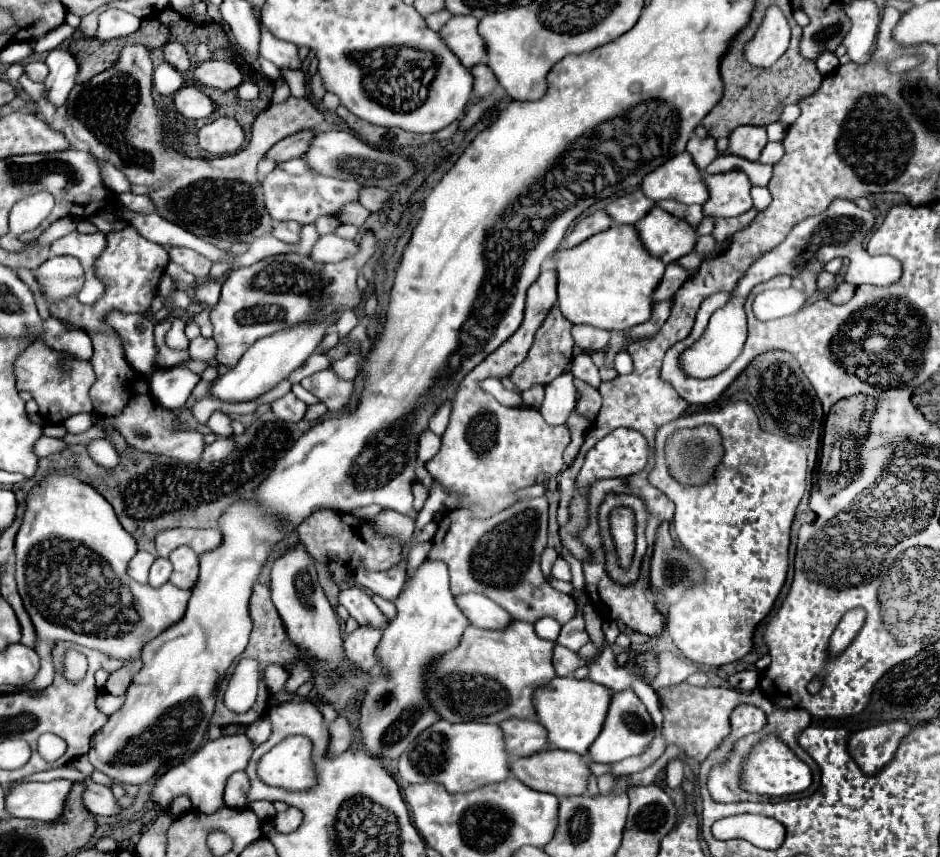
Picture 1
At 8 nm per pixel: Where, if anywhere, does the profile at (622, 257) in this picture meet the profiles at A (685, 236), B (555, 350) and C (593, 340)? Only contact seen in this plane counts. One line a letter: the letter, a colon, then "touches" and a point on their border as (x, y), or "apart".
A: touches (644, 247)
B: touches (562, 314)
C: touches (591, 325)

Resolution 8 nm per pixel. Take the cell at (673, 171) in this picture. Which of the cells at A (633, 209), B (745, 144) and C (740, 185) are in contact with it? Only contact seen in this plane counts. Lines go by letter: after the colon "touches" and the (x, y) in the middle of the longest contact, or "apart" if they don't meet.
A: touches (645, 195)
B: apart
C: touches (706, 188)

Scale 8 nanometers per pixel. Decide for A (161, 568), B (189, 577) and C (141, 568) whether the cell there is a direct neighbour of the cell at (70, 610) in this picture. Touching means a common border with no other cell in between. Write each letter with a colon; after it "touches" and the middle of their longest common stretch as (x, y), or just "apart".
A: touches (157, 587)
B: touches (179, 587)
C: touches (128, 572)

